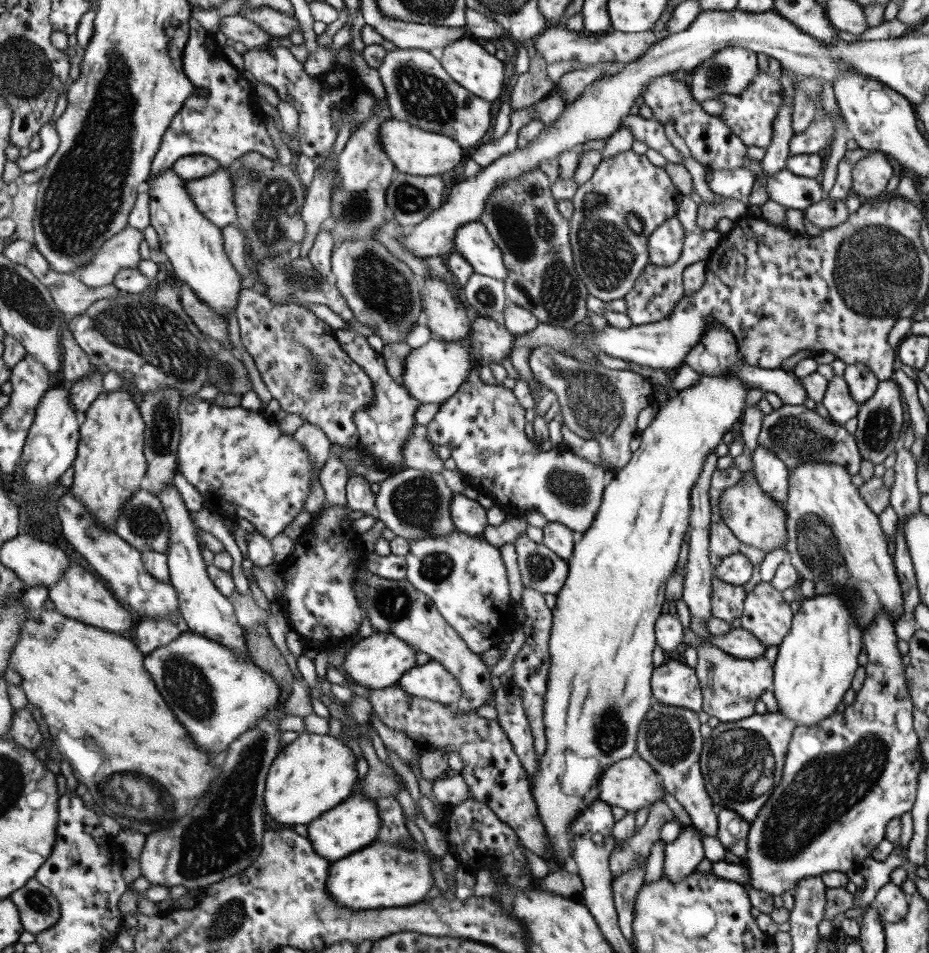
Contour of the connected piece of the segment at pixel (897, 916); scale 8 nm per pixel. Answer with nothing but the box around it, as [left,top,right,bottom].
[871,882,908,922]

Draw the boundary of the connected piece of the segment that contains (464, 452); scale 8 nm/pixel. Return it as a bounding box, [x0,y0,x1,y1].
[426,368,607,534]

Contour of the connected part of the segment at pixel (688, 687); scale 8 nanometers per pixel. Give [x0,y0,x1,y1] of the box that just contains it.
[650,660,702,713]

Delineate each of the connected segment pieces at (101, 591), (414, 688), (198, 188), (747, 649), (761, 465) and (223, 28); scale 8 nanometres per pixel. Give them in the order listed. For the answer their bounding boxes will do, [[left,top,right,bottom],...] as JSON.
[[49,562,133,634],[399,659,461,706],[187,168,238,228],[710,629,767,659],[751,446,789,508],[220,14,271,50]]

